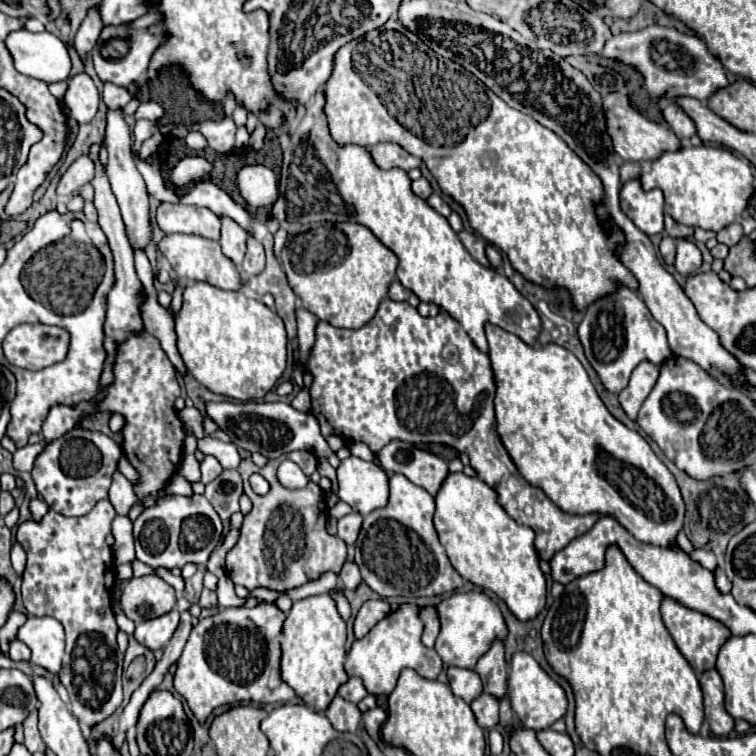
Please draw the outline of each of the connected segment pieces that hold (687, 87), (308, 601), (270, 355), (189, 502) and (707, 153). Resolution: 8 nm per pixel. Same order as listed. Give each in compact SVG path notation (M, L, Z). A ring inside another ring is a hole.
M650 25L634 33L620 33L606 41L602 55L634 67L644 77L644 89L650 97L686 95L706 101L716 89L728 85L722 63L708 53L706 43L698 35L686 35L674 27Z
M328 593L306 597L292 605L282 627L282 679L314 711L326 711L340 685L348 681L348 675L344 671L344 645L346 623L338 615L336 603Z
M202 281L188 285L184 289L184 303L176 319L176 335L178 351L190 375L212 393L220 393L238 401L262 399L272 387L278 385L286 369L288 337L284 323L264 303L246 297L244 291L224 291Z
M164 495L160 505L144 509L134 521L134 539L136 539L136 559L150 567L184 567L186 563L204 565L222 531L222 521L214 507L202 495L180 497Z
M682 147L678 151L666 151L650 163L650 171L640 175L644 191L662 189L666 199L666 213L682 225L720 231L730 225L748 205L754 191L752 173L744 159L722 147Z

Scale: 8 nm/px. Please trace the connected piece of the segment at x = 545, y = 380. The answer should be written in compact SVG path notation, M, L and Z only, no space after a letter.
M486 325L486 337L490 345L488 355L498 385L496 421L500 437L522 477L530 485L544 489L544 493L566 513L610 515L638 541L658 547L676 545L676 535L684 525L686 503L674 475L656 457L638 431L628 429L606 409L582 363L568 349L556 343L548 343L546 347L530 347L520 341L520 337L496 325Z

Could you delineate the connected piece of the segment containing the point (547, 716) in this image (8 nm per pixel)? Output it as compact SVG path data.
M516 651L512 655L510 673L508 673L508 697L510 697L512 709L518 715L518 719L522 721L522 725L528 729L534 729L534 731L548 729L554 721L564 717L566 705L568 705L564 689L546 675L546 671L534 661L532 655L528 655L524 651Z

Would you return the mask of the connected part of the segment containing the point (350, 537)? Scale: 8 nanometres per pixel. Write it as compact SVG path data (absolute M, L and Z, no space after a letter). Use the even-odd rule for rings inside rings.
M350 513L342 519L338 519L338 537L346 541L346 545L354 545L358 539L362 527L362 515L360 513Z

